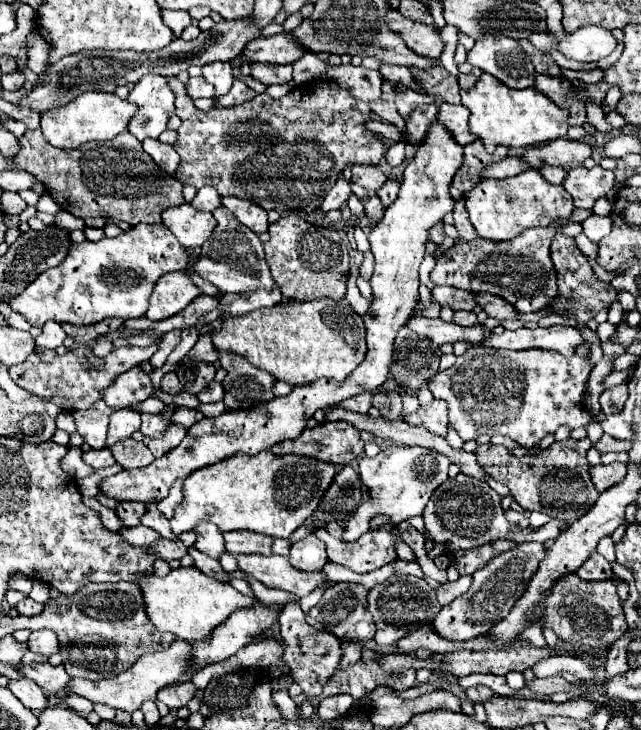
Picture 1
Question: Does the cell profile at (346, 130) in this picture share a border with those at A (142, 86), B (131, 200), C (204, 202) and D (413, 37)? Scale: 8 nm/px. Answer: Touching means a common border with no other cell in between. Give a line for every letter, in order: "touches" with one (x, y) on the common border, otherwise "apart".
A: touches (173, 94)
B: touches (178, 180)
C: touches (212, 187)
D: apart

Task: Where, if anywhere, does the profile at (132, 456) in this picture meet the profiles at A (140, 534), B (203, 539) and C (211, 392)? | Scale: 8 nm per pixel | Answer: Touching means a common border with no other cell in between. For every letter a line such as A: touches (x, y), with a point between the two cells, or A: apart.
A: apart
B: apart
C: apart

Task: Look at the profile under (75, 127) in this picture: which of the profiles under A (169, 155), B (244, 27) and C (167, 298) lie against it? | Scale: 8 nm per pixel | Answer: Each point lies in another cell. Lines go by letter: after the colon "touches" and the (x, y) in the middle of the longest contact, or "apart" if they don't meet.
A: apart
B: touches (76, 97)
C: apart

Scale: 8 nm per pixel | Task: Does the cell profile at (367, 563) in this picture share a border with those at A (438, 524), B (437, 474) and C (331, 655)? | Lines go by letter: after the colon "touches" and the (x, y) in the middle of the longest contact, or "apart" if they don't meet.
A: apart
B: touches (355, 539)
C: apart

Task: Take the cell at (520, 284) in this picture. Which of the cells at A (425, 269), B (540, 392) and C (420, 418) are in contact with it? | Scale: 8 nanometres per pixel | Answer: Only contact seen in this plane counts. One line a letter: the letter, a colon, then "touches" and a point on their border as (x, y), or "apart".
A: touches (431, 271)
B: apart
C: apart

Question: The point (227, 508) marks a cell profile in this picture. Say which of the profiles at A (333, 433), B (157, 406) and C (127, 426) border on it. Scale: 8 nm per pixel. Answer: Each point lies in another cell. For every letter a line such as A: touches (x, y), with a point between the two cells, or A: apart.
A: touches (305, 455)
B: apart
C: apart

